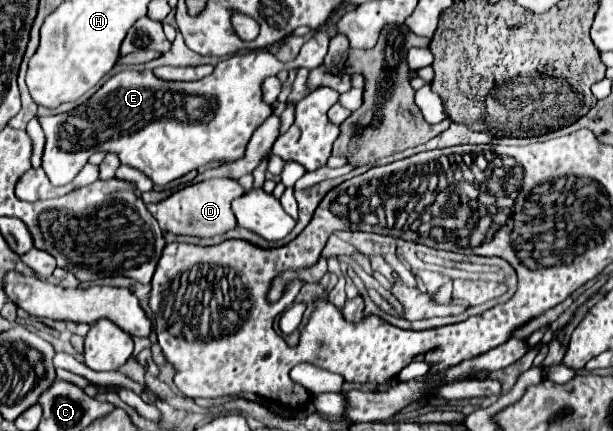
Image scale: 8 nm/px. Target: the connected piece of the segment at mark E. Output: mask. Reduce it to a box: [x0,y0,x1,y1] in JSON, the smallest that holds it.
[39,52,287,188]

